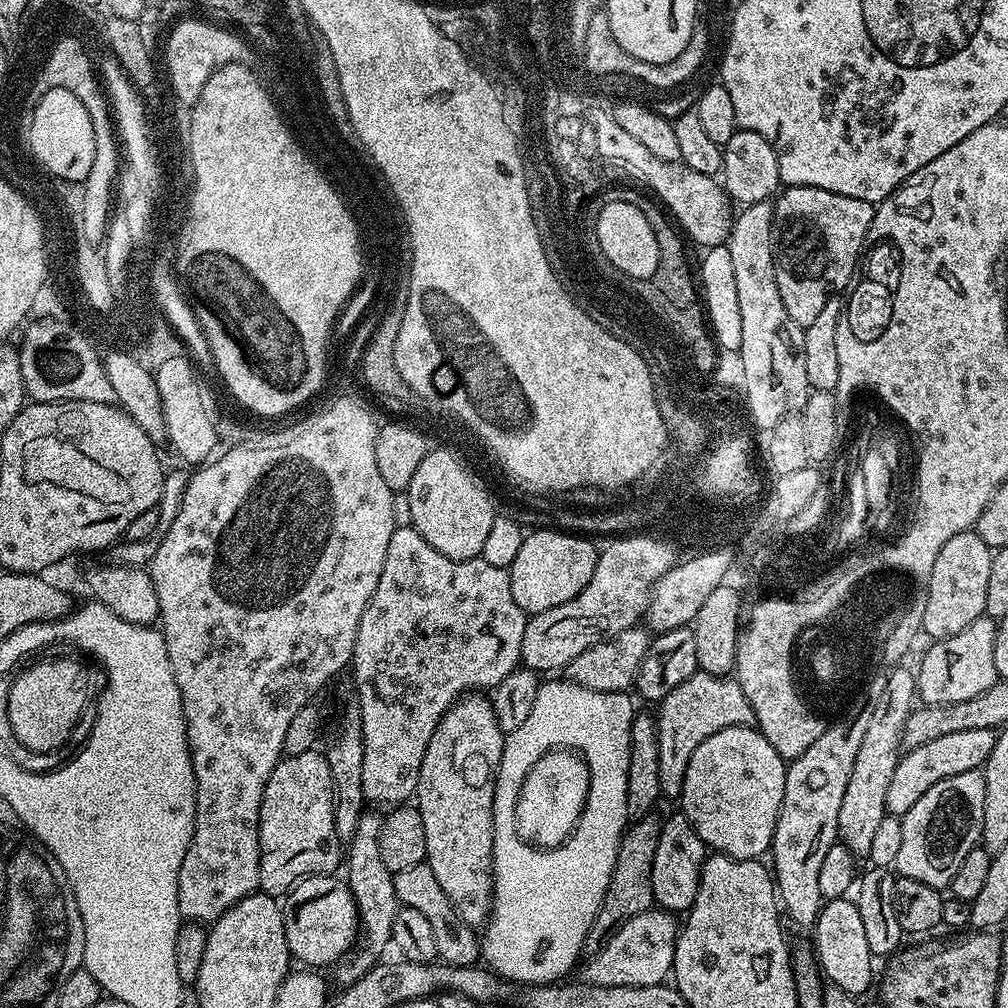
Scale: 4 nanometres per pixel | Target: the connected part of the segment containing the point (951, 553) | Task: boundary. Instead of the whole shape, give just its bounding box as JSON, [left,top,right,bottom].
[923,530,993,641]

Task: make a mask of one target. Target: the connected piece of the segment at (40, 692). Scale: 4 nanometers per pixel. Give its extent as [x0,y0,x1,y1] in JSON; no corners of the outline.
[10,660,88,754]

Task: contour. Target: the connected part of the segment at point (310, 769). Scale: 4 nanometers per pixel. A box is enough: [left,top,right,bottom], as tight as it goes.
[259,750,342,898]

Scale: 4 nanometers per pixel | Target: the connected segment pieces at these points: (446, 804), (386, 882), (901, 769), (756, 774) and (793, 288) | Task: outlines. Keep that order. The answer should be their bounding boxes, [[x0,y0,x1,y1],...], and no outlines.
[[414,694,506,926],[334,810,402,986],[886,728,997,817],[678,724,788,860],[772,186,875,328]]

